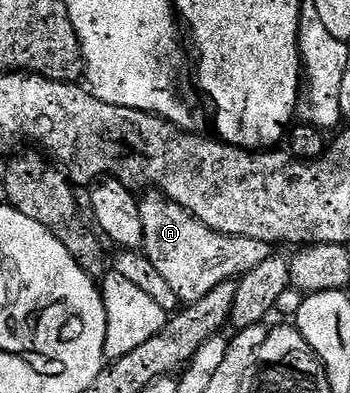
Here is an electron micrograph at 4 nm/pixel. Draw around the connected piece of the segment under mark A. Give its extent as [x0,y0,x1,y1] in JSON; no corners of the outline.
[140,195,271,303]

